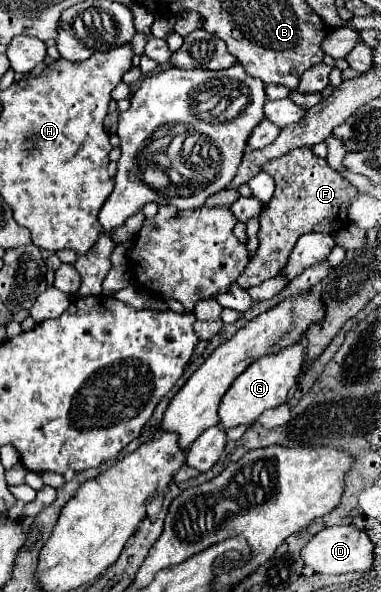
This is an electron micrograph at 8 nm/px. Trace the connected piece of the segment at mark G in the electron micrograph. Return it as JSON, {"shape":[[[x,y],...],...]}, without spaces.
{"shape":[[[292,344],[278,354],[262,356],[252,366],[248,366],[222,398],[222,404],[218,410],[220,428],[230,430],[236,426],[252,426],[264,410],[272,410],[284,404],[290,388],[296,384],[296,378],[302,372],[302,366],[304,366],[304,354],[300,344]]]}

